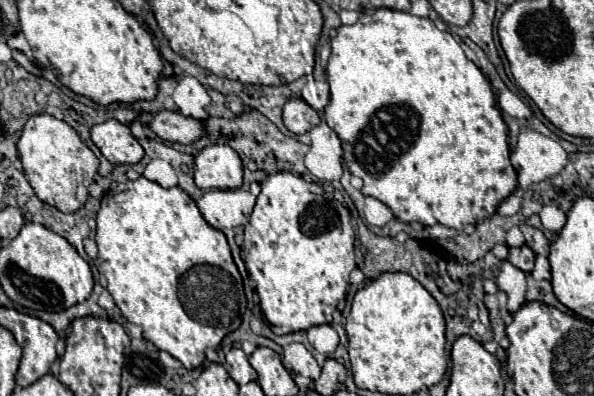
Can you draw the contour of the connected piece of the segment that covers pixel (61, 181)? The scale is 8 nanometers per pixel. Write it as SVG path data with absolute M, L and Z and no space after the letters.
M50 114L30 116L16 148L24 166L24 174L34 188L34 194L42 202L56 206L64 214L78 212L86 204L88 188L94 182L98 170L98 158L80 140L72 126L68 126L64 120L56 120Z

